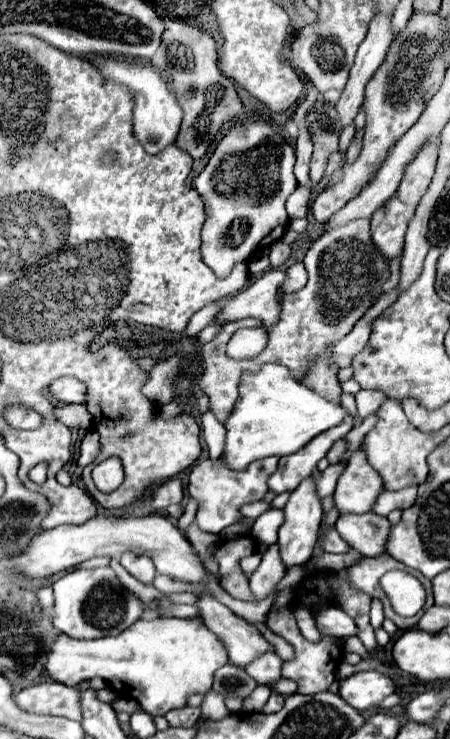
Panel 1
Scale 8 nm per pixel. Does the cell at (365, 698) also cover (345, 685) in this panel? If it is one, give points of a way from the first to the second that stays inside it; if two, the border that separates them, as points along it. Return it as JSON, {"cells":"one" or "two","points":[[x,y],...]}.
{"cells":"one","points":[[357,688]]}

